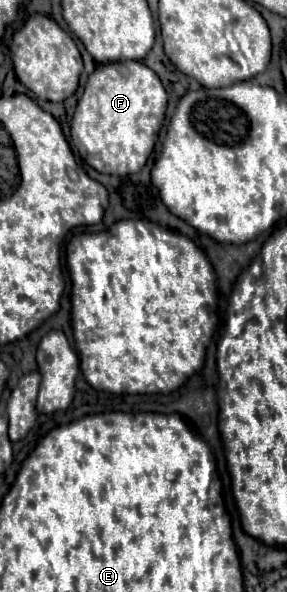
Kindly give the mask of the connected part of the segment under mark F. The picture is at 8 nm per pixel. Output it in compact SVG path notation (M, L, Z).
M122 60L122 62L108 62L100 64L86 82L84 96L80 98L72 124L70 124L70 136L72 144L76 146L78 154L86 160L88 166L102 174L114 174L114 176L126 176L132 172L138 172L144 168L148 156L154 150L154 144L158 140L160 128L164 124L168 106L168 92L164 90L158 74L148 68L140 60Z

